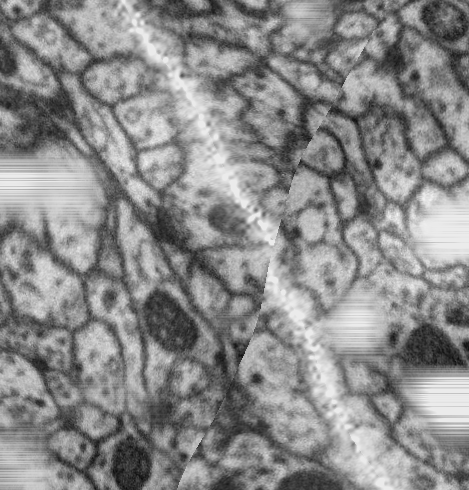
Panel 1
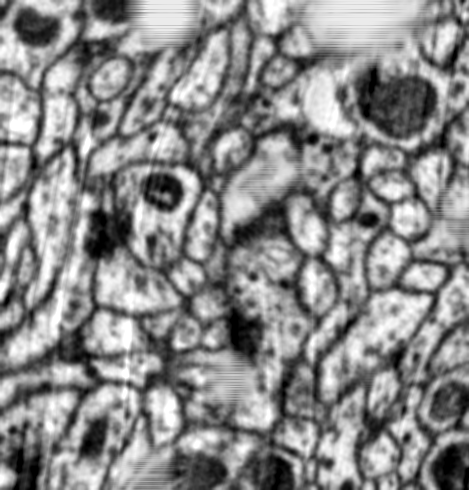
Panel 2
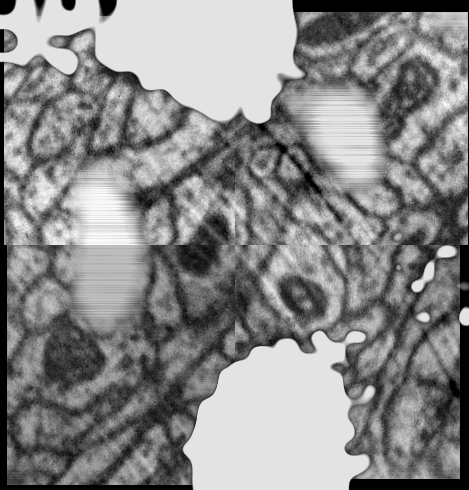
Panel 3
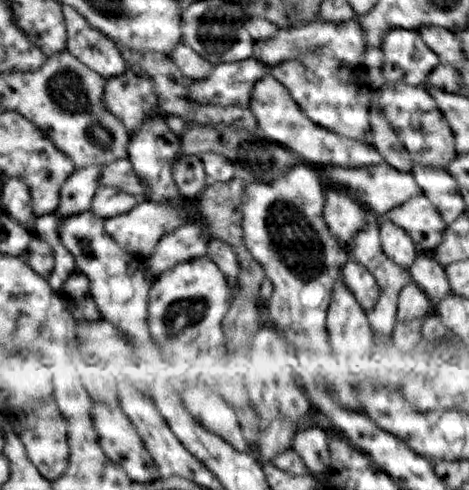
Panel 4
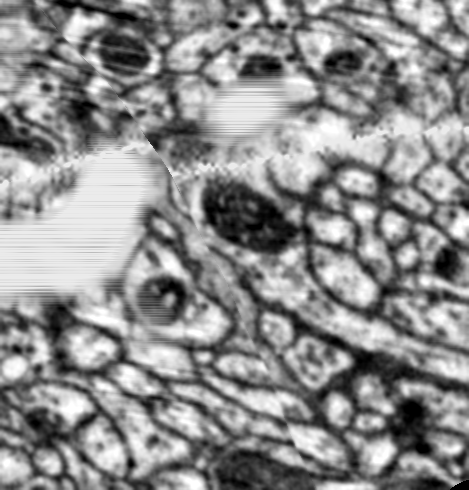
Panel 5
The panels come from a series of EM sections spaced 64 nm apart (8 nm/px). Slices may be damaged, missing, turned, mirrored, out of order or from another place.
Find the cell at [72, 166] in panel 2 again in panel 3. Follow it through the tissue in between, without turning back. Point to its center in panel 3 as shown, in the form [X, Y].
[412, 264]

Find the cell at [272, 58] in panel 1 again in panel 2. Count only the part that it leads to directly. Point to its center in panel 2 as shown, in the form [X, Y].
[349, 236]

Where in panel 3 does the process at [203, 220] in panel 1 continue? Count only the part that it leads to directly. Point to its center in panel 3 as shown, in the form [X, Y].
[303, 285]

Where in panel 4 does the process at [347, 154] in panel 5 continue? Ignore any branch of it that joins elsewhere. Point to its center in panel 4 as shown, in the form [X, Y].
[417, 218]

